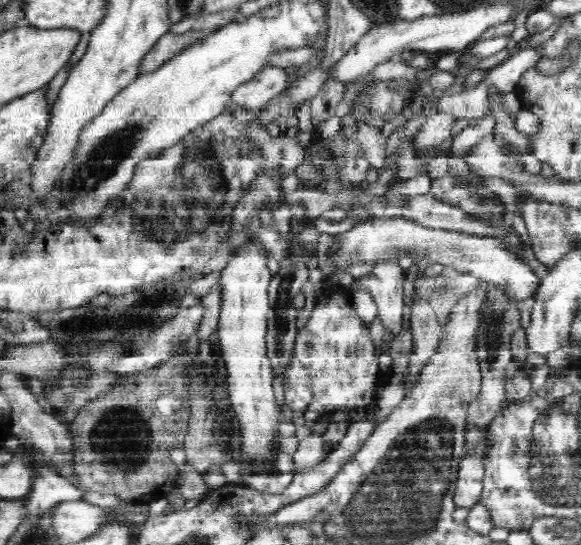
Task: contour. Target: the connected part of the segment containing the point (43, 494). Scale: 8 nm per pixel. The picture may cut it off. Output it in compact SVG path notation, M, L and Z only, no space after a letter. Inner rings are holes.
M33 463L32 469L33 483L26 499L25 519L38 519L44 511L61 501L82 500L82 496L87 492L84 488L64 480L64 476L60 476L50 467L40 467L38 475L35 475Z

